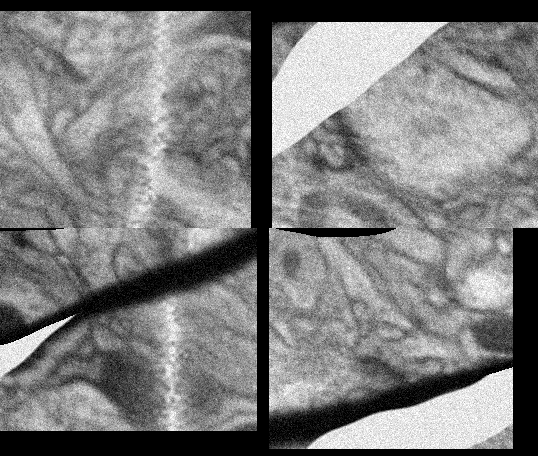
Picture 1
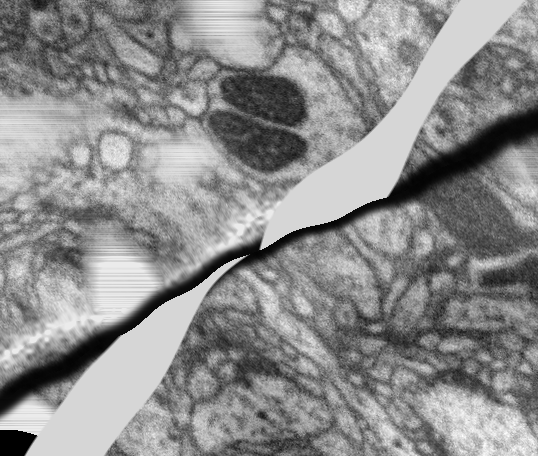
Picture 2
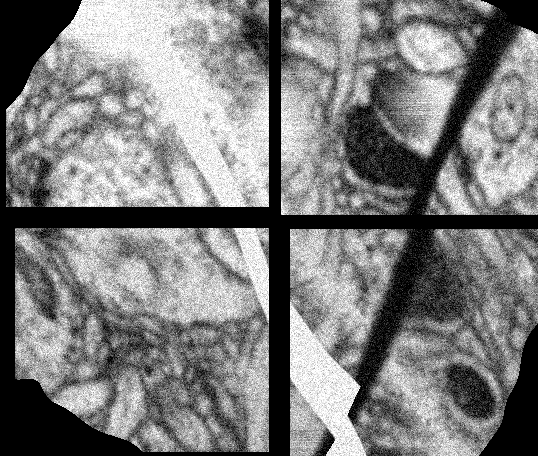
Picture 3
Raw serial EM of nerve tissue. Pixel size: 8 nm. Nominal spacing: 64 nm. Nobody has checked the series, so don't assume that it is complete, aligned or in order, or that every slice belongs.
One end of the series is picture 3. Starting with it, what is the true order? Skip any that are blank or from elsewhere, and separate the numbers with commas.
3, 1, 2

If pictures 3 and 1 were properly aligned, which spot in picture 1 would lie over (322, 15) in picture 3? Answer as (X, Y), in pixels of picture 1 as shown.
(406, 321)

